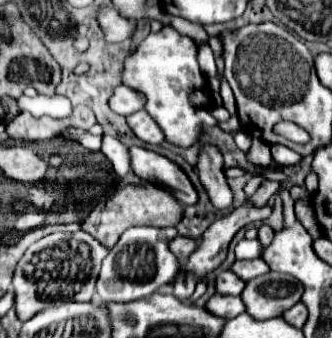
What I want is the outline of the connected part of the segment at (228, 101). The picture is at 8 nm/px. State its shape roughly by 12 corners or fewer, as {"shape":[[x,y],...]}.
{"shape":[[222,78],[220,95],[223,106],[231,114],[237,118],[233,91],[228,82]]}

